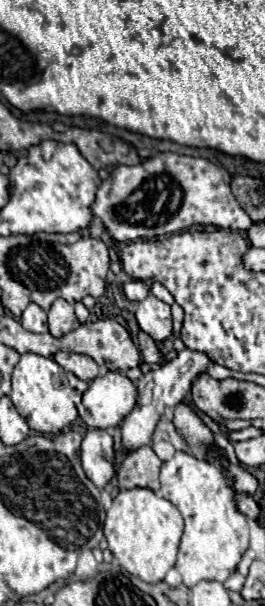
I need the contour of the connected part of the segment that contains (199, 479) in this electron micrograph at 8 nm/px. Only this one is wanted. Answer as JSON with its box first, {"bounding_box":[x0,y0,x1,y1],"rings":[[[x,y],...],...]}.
{"bounding_box":[160,451,248,587],"rings":[[[184,451],[162,463],[160,469],[162,497],[168,499],[184,517],[184,533],[178,549],[176,569],[184,585],[194,587],[198,581],[226,581],[236,569],[242,553],[248,549],[248,519],[236,507],[236,493],[228,485],[222,469],[206,459],[196,459]]]}

